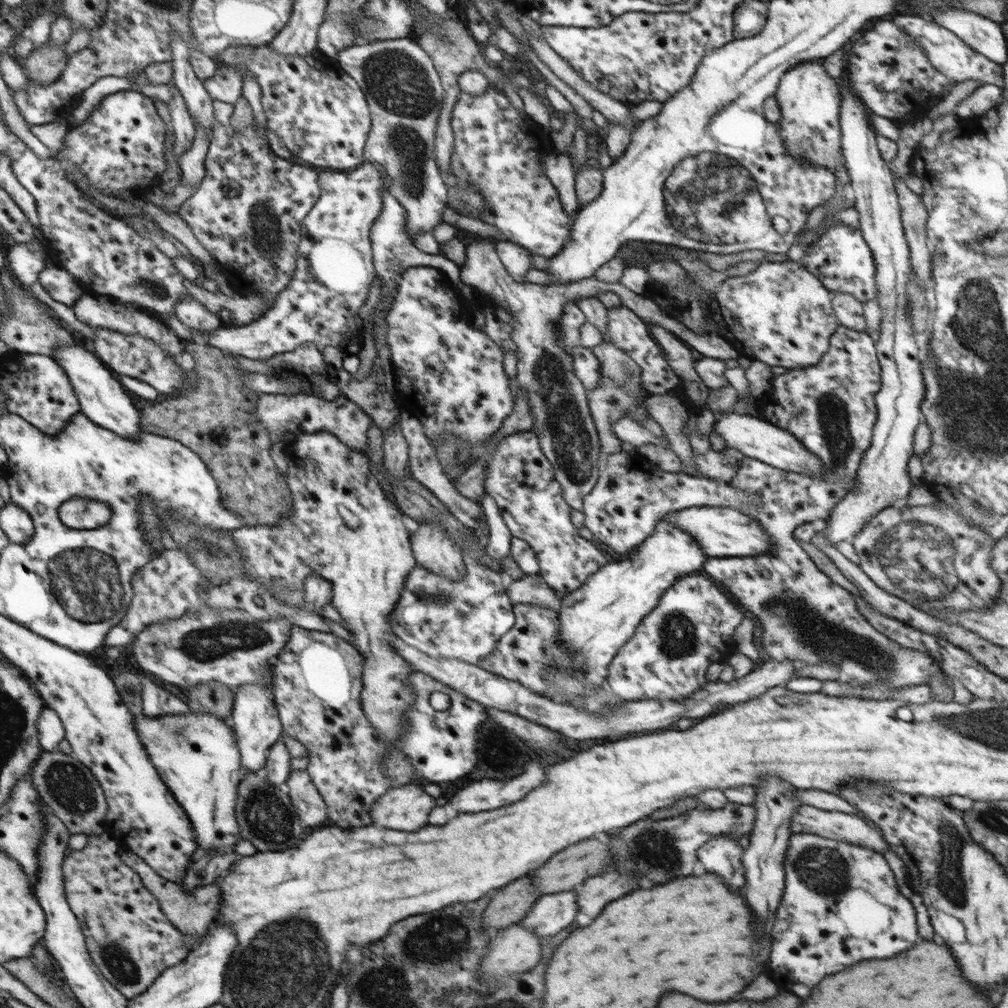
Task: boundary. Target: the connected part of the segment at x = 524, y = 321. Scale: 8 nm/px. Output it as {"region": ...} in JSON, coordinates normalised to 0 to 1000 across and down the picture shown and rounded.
{"region":[[[470,239],[467,244],[463,245],[462,258],[457,262],[457,278],[458,282],[454,285],[457,289],[460,283],[465,283],[471,286],[478,292],[489,294],[490,299],[495,300],[494,304],[498,304],[499,308],[506,313],[507,320],[510,322],[510,329],[507,329],[507,336],[513,345],[513,371],[515,383],[518,385],[517,390],[522,394],[526,401],[526,409],[529,415],[527,429],[534,433],[537,440],[538,448],[543,452],[546,460],[549,460],[551,475],[557,480],[557,492],[569,506],[577,506],[578,494],[589,484],[591,477],[594,475],[594,470],[597,465],[594,448],[596,440],[590,419],[586,414],[586,407],[584,406],[584,399],[582,396],[582,387],[577,381],[577,378],[571,373],[569,367],[568,351],[563,349],[555,338],[557,333],[553,326],[553,317],[559,311],[560,303],[565,299],[571,299],[572,296],[578,294],[591,295],[593,291],[600,289],[610,291],[616,295],[616,302],[619,305],[627,308],[635,316],[639,317],[643,322],[652,321],[659,326],[667,329],[671,335],[675,335],[693,353],[704,354],[708,356],[715,356],[717,358],[722,356],[732,356],[734,350],[724,341],[724,339],[716,331],[703,331],[701,333],[694,333],[679,321],[669,317],[645,296],[639,293],[633,293],[614,281],[604,282],[590,278],[587,275],[563,281],[561,283],[537,284],[532,282],[512,282],[507,274],[504,272],[502,265],[496,257],[495,243],[491,243],[484,239]]]}

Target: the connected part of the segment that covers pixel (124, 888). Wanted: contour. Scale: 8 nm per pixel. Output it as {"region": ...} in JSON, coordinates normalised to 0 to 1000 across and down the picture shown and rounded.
{"region":[[[105,825],[89,828],[86,838],[80,843],[68,843],[65,852],[65,881],[69,885],[69,897],[73,897],[76,912],[81,913],[80,921],[85,921],[84,936],[89,937],[88,944],[93,944],[93,954],[104,969],[110,973],[126,990],[133,990],[145,982],[159,969],[164,960],[173,958],[187,948],[187,942],[180,926],[159,905],[155,890],[145,877],[139,875],[139,867],[132,861],[121,857],[117,849],[117,837]]]}

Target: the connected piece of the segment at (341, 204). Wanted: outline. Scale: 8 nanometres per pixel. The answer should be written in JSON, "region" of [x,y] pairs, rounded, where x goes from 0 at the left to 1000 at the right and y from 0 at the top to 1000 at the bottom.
{"region":[[[365,160],[351,168],[317,168],[314,180],[318,187],[317,195],[300,219],[297,255],[288,283],[275,292],[271,304],[256,317],[229,325],[217,324],[216,327],[188,325],[188,338],[200,339],[225,350],[259,358],[278,350],[288,350],[302,340],[313,341],[317,348],[322,343],[331,343],[345,352],[353,352],[358,347],[359,316],[355,308],[363,300],[365,287],[372,275],[370,248],[366,237],[367,225],[374,214],[379,212],[379,191],[385,189],[384,178],[373,163]]]}

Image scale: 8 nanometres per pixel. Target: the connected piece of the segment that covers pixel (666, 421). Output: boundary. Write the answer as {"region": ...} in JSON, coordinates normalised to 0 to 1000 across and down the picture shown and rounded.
{"region":[[[645,391],[640,397],[645,415],[653,419],[659,434],[664,437],[667,445],[677,457],[677,466],[685,472],[697,472],[690,464],[684,434],[679,432],[680,419],[684,416],[684,401],[680,400],[671,391]]]}

